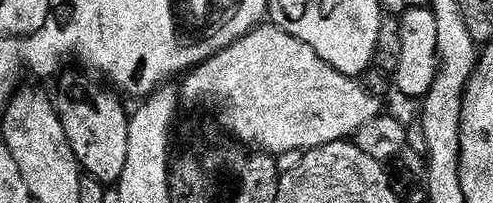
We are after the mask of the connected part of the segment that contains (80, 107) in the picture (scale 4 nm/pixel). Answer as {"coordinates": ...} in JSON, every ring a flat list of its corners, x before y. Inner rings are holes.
{"coordinates":[[89,74,65,75,61,76,62,88,58,91,58,99,56,95,56,106,64,133,68,133,72,153,76,153,79,167,89,178,103,185,117,184,127,162,130,121,128,109,126,111,122,104,123,96,101,82,93,83]]}

